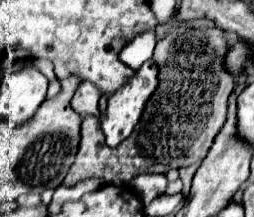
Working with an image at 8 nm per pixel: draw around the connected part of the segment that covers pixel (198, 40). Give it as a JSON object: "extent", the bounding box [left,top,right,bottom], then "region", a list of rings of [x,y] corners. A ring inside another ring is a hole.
{"extent":[63,18,235,186],"region":[[[201,18],[187,20],[165,34],[165,38],[157,42],[153,56],[159,62],[163,84],[147,102],[143,120],[139,120],[135,132],[117,148],[109,148],[104,144],[98,119],[85,116],[81,124],[79,150],[63,184],[73,186],[91,177],[103,178],[109,184],[129,184],[133,176],[143,172],[163,174],[171,168],[199,164],[225,124],[227,98],[235,88],[231,76],[223,72],[223,48],[227,48],[223,32],[209,20]]]}

